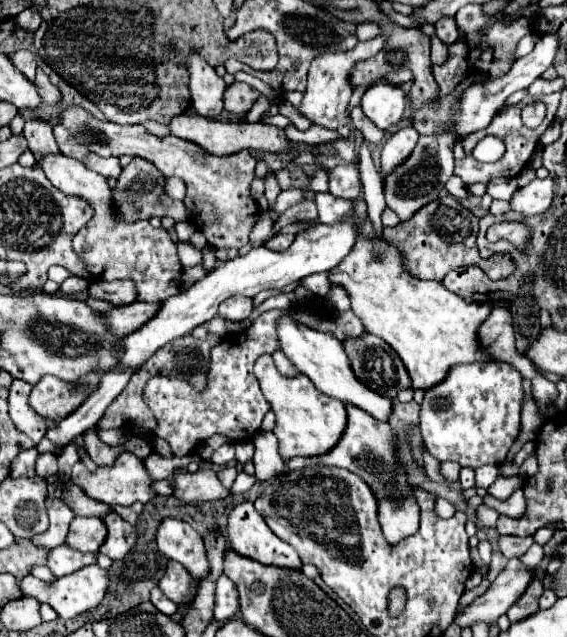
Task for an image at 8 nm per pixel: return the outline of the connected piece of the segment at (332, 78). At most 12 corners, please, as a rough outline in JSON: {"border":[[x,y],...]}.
{"border":[[385,46],[319,54],[297,112],[337,130],[351,124],[349,72]]}

